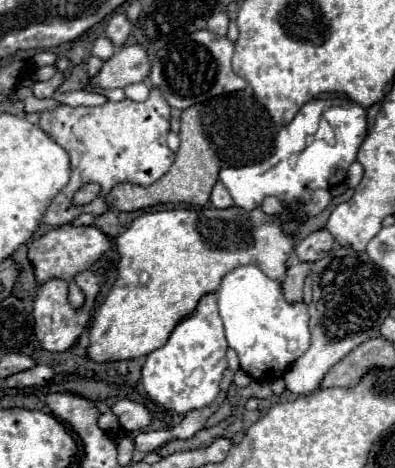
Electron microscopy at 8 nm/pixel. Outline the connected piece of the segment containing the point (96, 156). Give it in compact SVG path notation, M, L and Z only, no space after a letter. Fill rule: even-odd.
M152 89L146 103L124 99L118 103L104 103L100 107L70 107L60 105L52 111L40 113L38 127L46 131L70 157L70 183L52 199L48 211L44 213L44 223L50 227L60 227L74 221L80 213L102 215L106 211L106 195L118 183L136 183L142 187L158 181L172 165L174 153L166 145L166 135L170 131L172 107L166 103L160 89ZM98 183L100 193L88 205L74 205L74 193L86 185Z

